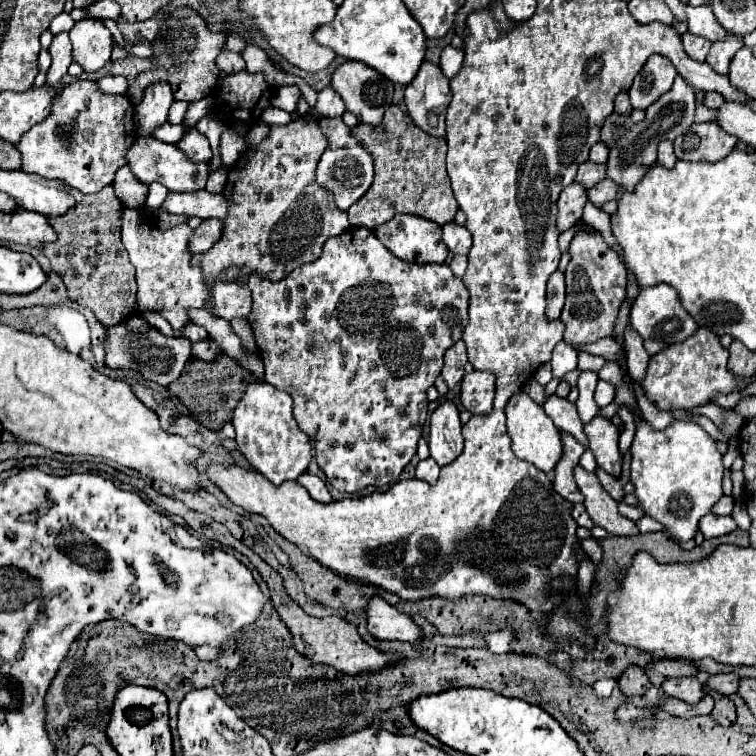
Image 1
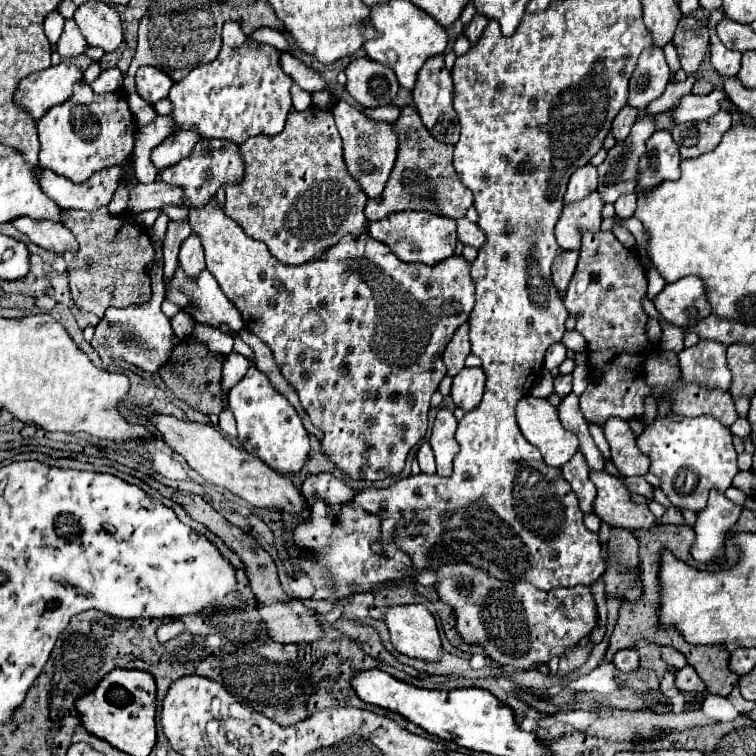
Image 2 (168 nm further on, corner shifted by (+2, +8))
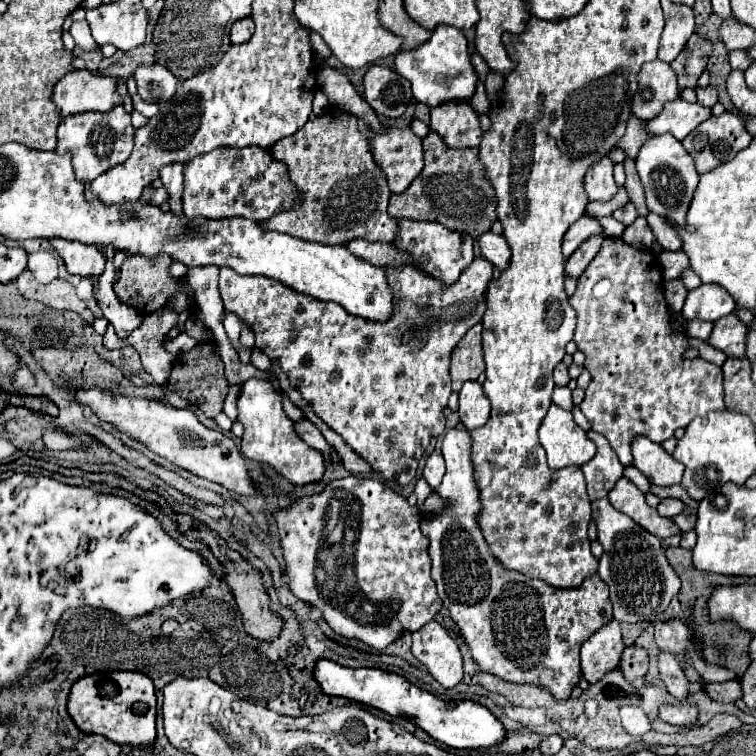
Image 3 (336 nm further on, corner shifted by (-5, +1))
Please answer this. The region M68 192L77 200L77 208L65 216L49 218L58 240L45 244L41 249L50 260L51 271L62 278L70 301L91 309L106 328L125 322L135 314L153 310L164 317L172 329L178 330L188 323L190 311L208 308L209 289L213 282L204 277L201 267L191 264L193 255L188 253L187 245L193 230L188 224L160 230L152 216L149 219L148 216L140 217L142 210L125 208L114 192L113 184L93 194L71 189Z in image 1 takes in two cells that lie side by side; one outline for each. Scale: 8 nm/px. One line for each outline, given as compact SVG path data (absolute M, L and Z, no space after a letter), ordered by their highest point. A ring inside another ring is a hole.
M113 184L107 185L93 194L84 194L71 189L68 189L68 192L73 194L77 200L77 208L65 216L49 218L58 234L58 240L53 244L45 244L41 248L42 253L50 260L51 271L62 278L70 301L91 309L96 319L104 327L118 325L118 323L128 320L129 317L133 317L138 310L136 268L130 262L129 254L121 238L125 205L118 199Z
M125 208L121 232L130 262L136 268L137 314L153 310L164 317L172 329L182 329L189 321L190 311L208 308L213 282L204 277L201 267L191 264L193 255L188 253L187 245L193 230L188 224L160 230L152 216L147 219L148 216L140 217L142 214L142 210Z

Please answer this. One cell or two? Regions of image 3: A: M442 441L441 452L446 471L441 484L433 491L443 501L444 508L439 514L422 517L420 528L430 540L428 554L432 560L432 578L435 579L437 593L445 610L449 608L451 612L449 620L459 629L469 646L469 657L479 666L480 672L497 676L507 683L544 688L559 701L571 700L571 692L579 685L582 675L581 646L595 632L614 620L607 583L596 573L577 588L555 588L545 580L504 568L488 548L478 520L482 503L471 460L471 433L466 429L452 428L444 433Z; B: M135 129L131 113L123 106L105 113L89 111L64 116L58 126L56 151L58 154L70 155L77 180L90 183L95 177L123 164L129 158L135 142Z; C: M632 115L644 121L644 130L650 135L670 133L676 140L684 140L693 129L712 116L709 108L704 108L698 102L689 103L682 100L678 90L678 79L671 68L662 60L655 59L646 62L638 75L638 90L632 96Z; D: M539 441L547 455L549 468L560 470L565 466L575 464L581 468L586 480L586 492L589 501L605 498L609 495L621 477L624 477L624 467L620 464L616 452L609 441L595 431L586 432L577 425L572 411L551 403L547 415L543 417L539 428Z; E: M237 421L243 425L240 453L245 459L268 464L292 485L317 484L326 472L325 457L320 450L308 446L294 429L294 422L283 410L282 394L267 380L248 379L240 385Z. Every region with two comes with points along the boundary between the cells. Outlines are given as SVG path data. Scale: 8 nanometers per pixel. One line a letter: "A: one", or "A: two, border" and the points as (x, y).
A: one
B: one
C: two, border (679, 98), (672, 99), (656, 115), (644, 121)
D: two, border (587, 432), (587, 436), (594, 443), (596, 451), (580, 467)
E: one

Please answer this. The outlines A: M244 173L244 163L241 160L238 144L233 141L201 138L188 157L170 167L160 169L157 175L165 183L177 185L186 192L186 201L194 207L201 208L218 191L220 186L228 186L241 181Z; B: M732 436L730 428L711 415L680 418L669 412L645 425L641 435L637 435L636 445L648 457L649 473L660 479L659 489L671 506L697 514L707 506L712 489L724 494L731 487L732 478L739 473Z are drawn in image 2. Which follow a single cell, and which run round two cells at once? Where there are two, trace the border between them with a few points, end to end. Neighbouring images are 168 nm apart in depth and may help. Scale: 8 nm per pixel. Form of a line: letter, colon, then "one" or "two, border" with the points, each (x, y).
A: one
B: one

